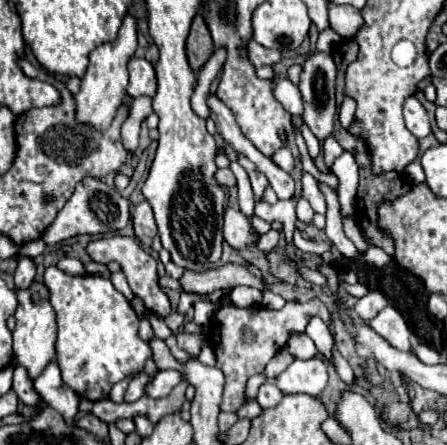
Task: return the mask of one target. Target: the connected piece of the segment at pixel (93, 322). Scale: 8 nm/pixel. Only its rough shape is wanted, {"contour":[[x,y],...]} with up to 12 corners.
{"contour":[[45,270],[57,362],[103,400],[143,370],[139,316],[101,276]]}

